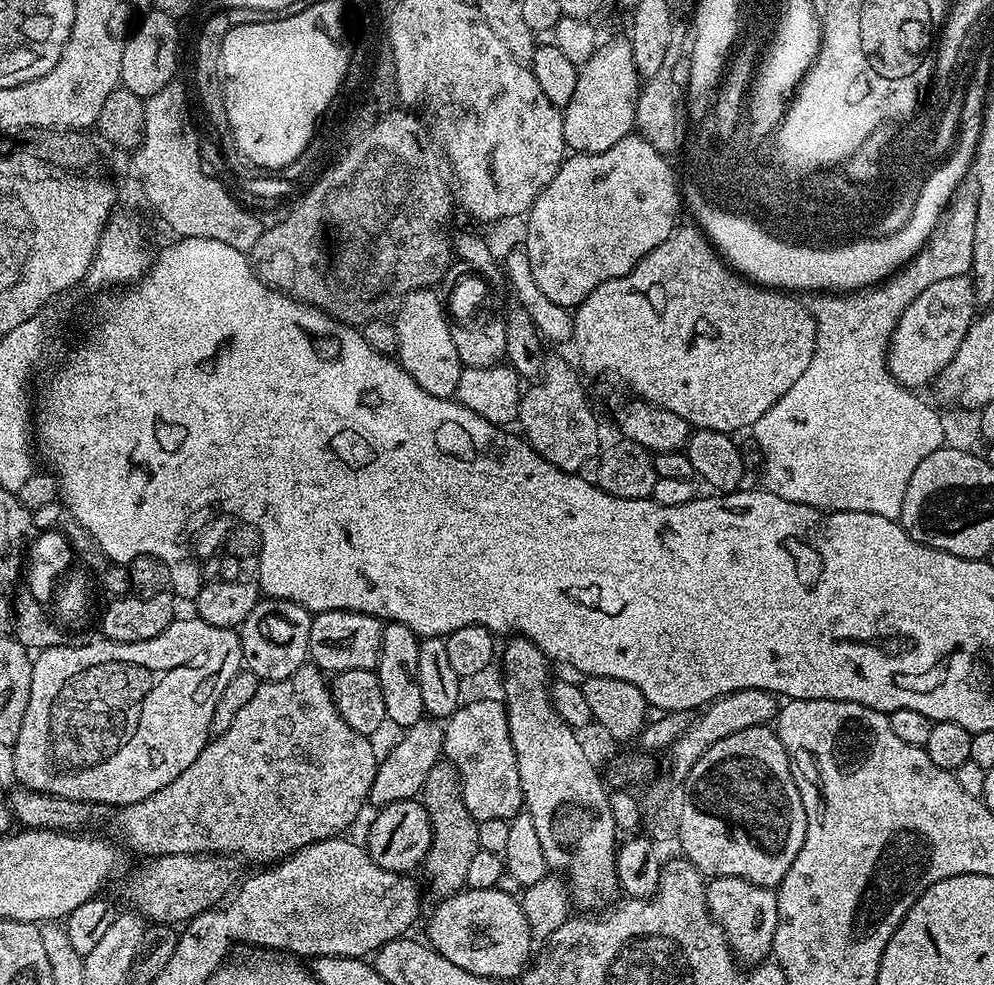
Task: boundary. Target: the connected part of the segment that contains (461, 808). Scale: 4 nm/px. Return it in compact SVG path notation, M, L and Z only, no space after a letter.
M446 758L430 766L422 793L424 809L428 811L432 827L430 850L422 865L422 872L428 875L428 888L436 898L453 896L466 885L466 870L474 854L478 854L478 822L466 810L466 802L460 793L460 775L456 767Z

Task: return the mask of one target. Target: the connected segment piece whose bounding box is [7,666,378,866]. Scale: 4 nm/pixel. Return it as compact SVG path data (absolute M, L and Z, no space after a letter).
M305 666L294 670L294 674L290 674L290 678L260 683L254 698L250 698L250 702L246 702L246 706L242 706L242 710L238 710L238 714L234 714L234 722L230 722L230 730L221 732L215 738L209 739L208 745L202 750L202 754L198 754L198 758L194 758L194 762L190 762L190 766L186 766L186 770L182 770L182 774L178 774L178 778L174 778L174 782L170 782L170 786L162 786L162 790L150 794L150 798L142 798L142 802L121 804L113 811L107 804L92 804L88 800L71 800L54 794L35 792L23 786L16 786L13 792L9 791L7 793L8 806L12 809L15 823L24 828L41 828L42 830L54 830L55 832L84 834L89 830L99 829L96 828L99 824L108 824L112 820L113 834L111 833L111 835L125 849L128 847L130 851L137 852L140 856L148 856L147 858L169 856L170 854L186 854L187 856L206 856L211 854L217 858L232 858L230 856L237 852L238 855L245 856L248 860L253 860L256 866L271 866L294 855L298 850L302 850L314 842L331 840L347 833L344 831L359 818L360 811L366 808L368 795L374 786L378 755L376 756L375 750L372 749L372 743L373 741L369 737L358 734L358 730L350 730L350 726L346 726L346 722L342 722L325 673L315 666Z

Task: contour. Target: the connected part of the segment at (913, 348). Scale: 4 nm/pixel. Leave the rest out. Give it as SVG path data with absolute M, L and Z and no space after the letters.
M968 276L934 282L934 286L922 290L902 314L888 343L888 373L903 388L920 390L923 384L931 385L937 374L952 361L958 346L962 346L962 338L966 338L977 315L976 291Z

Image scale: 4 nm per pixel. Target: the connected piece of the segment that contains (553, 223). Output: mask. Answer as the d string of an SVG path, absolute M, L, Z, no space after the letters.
M639 134L622 138L605 152L577 152L561 164L558 174L538 194L526 213L528 241L522 244L530 258L530 270L538 290L558 306L575 310L602 282L622 278L654 246L666 242L678 227L676 215L682 212L678 172L668 165L669 157L654 150Z

